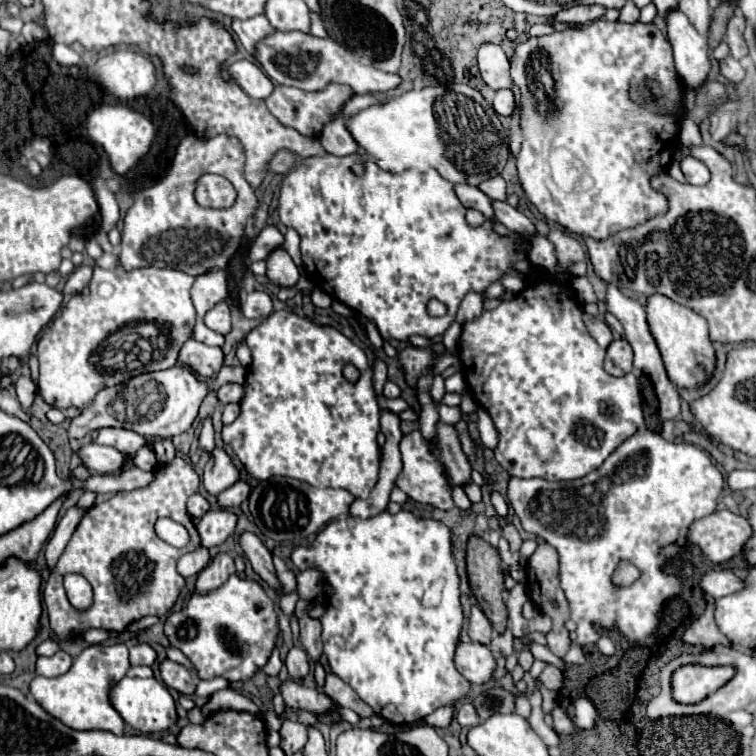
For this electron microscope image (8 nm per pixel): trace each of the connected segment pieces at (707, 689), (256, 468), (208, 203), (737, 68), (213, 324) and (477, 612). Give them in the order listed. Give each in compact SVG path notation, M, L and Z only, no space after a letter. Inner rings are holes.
M688 664L672 675L672 697L678 703L698 703L720 689L734 675L734 667Z
M288 309L274 311L254 327L246 337L246 345L250 347L254 361L246 373L246 397L240 403L242 413L234 423L224 425L222 439L232 445L248 473L254 479L292 477L314 487L340 487L358 499L366 499L378 481L382 457L376 439L380 432L380 408L366 353L340 331L312 323ZM340 363L352 363L360 371L356 383L350 383L342 375Z
M206 173L196 183L196 201L202 207L212 209L232 207L236 201L236 189L232 189L232 183L226 177Z
M730 55L720 61L720 73L722 73L728 81L732 81L732 83L740 83L740 81L744 79L744 69L742 69L742 65L740 65L734 57L730 57Z
M222 301L222 303L218 303L216 307L212 307L212 309L206 313L204 323L206 323L210 329L222 333L222 335L230 333L230 327L232 327L232 325L230 325L230 323L232 323L230 305L228 305L226 301Z
M478 605L472 607L472 613L470 613L470 625L468 625L468 635L472 641L478 641L478 643L484 643L484 645L490 645L492 641L492 625L490 621L486 619L486 615L482 613L482 609Z

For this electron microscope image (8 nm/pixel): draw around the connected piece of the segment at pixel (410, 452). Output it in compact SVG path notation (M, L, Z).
M414 429L412 433L408 433L408 435L402 437L402 441L400 441L402 473L396 479L396 487L402 489L410 499L414 499L418 503L432 505L432 507L438 507L442 511L450 511L450 509L454 509L452 479L448 477L446 465L440 459L440 451L436 447L436 441L438 439L432 439L434 447L430 447L430 441L426 441L418 429Z

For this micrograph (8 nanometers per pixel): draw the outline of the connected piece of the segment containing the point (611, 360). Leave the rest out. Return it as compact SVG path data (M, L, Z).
M618 337L610 343L610 347L606 349L604 369L614 377L620 377L632 371L632 347L626 339Z

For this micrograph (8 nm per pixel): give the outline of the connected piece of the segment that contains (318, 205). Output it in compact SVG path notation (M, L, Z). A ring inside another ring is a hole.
M358 155L302 159L298 167L282 179L278 213L280 221L286 227L294 227L300 235L306 277L330 297L372 319L386 341L408 341L410 335L422 335L428 339L444 335L466 293L484 293L504 275L518 275L514 263L526 259L528 253L516 251L516 239L494 231L494 217L486 219L480 227L470 227L454 185L442 179L436 171L392 175L382 171L374 161L366 161L366 173L356 177L350 171L350 165L356 161ZM430 299L444 303L448 313L444 317L430 317L426 309Z

